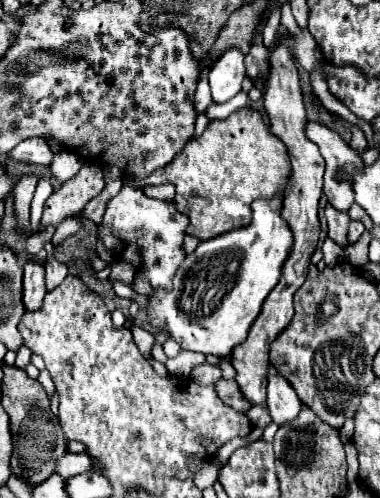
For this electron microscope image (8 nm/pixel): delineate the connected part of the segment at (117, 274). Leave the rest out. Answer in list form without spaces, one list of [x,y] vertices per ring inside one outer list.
[[[114,262],[110,266],[110,280],[118,282],[132,282],[134,280],[134,270],[128,262]]]

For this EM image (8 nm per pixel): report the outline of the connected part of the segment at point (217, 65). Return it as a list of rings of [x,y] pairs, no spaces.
[[[224,50],[220,58],[212,64],[210,70],[210,88],[216,104],[222,104],[234,98],[242,90],[242,80],[246,78],[244,52],[242,50]]]

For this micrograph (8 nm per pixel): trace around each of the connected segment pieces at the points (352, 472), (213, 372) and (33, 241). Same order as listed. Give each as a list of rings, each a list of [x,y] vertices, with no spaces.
[[[346,442],[346,460],[348,460],[348,482],[358,480],[358,452],[354,442]]]
[[[206,362],[200,364],[200,366],[196,366],[196,368],[192,370],[192,374],[190,374],[192,380],[196,380],[198,384],[204,384],[204,386],[214,384],[220,376],[222,376],[220,370],[218,370],[216,366],[212,366],[212,364],[206,364]]]
[[[36,232],[36,234],[32,234],[32,236],[28,238],[28,242],[26,242],[26,252],[28,252],[28,254],[38,254],[38,252],[44,248],[46,242],[48,242],[48,240],[46,240],[44,232]]]

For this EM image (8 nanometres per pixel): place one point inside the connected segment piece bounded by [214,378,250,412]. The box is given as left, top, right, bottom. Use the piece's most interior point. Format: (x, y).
(228, 390)

